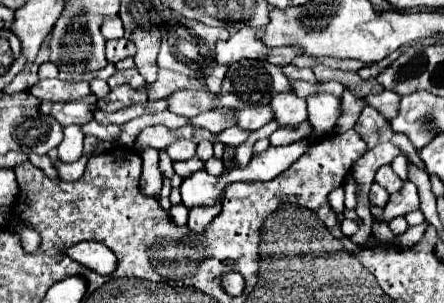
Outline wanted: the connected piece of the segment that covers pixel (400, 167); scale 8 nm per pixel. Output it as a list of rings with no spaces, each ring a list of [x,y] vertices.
[[[399,154],[393,162],[390,164],[391,168],[397,172],[397,175],[404,181],[407,180],[408,176],[408,161],[403,154]]]

